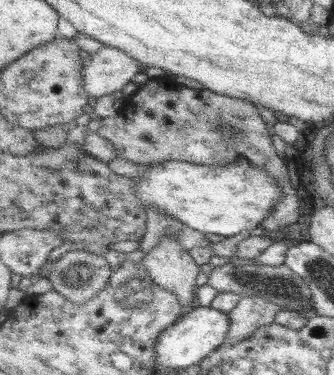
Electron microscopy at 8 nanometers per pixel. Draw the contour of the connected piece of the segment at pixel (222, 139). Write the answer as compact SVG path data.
M175 76L152 77L138 92L126 99L125 105L113 118L102 120L98 131L116 146L118 157L138 164L154 165L174 160L192 164L206 164L228 168L241 156L254 162L258 168L270 172L283 188L283 199L272 216L262 224L269 234L287 237L288 227L300 220L300 198L288 172L288 164L280 158L270 128L262 118L261 108L251 101L224 96L206 88L192 89L176 83Z

